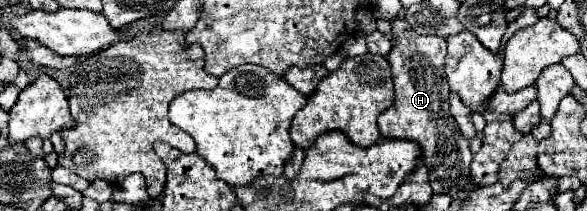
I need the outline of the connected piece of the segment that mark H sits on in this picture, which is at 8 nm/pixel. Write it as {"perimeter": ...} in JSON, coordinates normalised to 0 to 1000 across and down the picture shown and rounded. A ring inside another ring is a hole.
{"perimeter":[[[683,81],[666,100],[666,166],[670,223],[659,289],[666,318],[673,469],[670,498],[646,545],[646,621],[652,649],[710,668],[721,716],[721,773],[727,801],[741,801],[731,810],[738,905],[779,924],[779,905],[799,867],[806,735],[796,659],[785,649],[785,621],[765,536],[765,403],[755,346],[761,204],[744,166],[710,166]]]}

